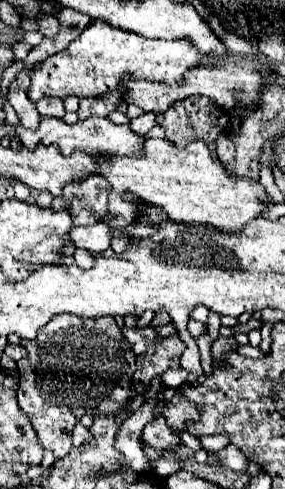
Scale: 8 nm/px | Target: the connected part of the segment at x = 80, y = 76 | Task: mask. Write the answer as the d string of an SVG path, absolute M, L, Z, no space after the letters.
M96 19L92 21L84 33L74 39L64 51L48 57L44 63L32 69L32 83L28 87L28 97L38 101L42 97L104 97L106 93L120 87L124 75L132 79L146 79L146 81L162 81L168 85L180 85L184 71L200 63L198 49L188 41L160 41L160 39L146 39L136 33L128 33L122 29L112 27L110 23Z

